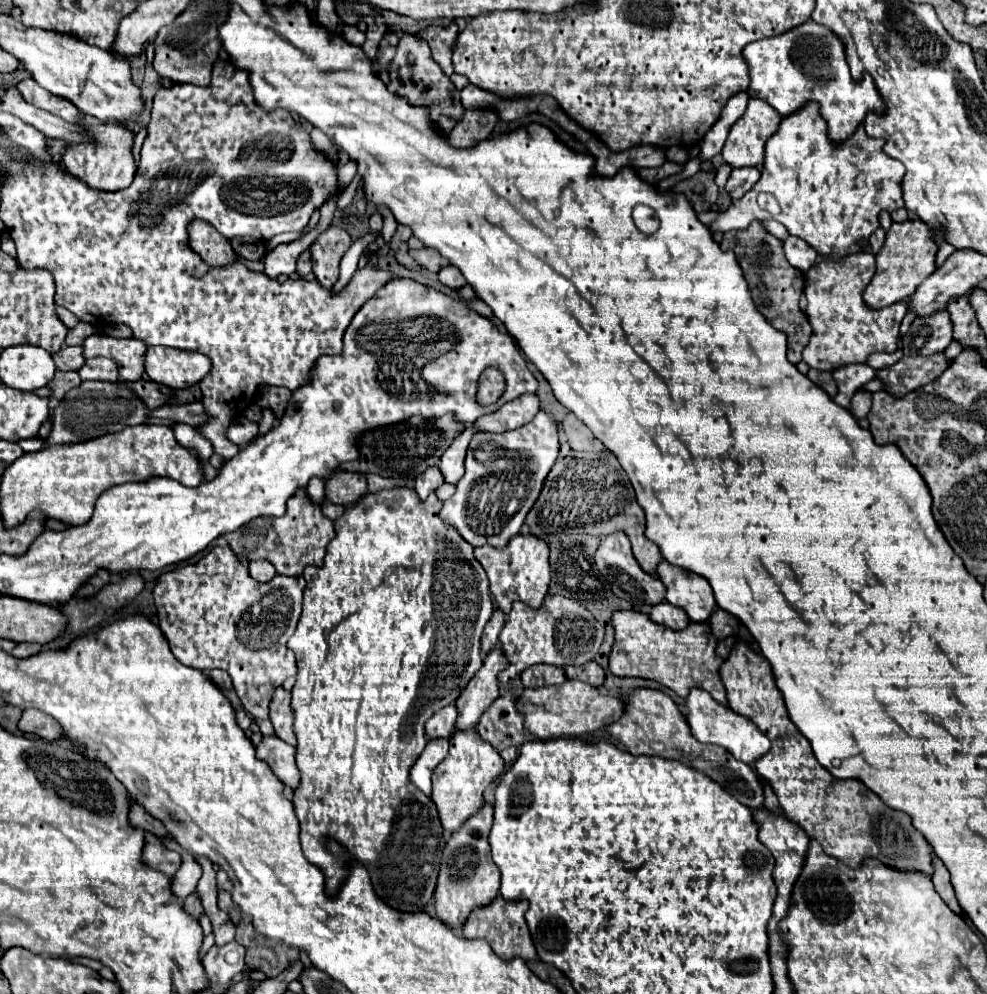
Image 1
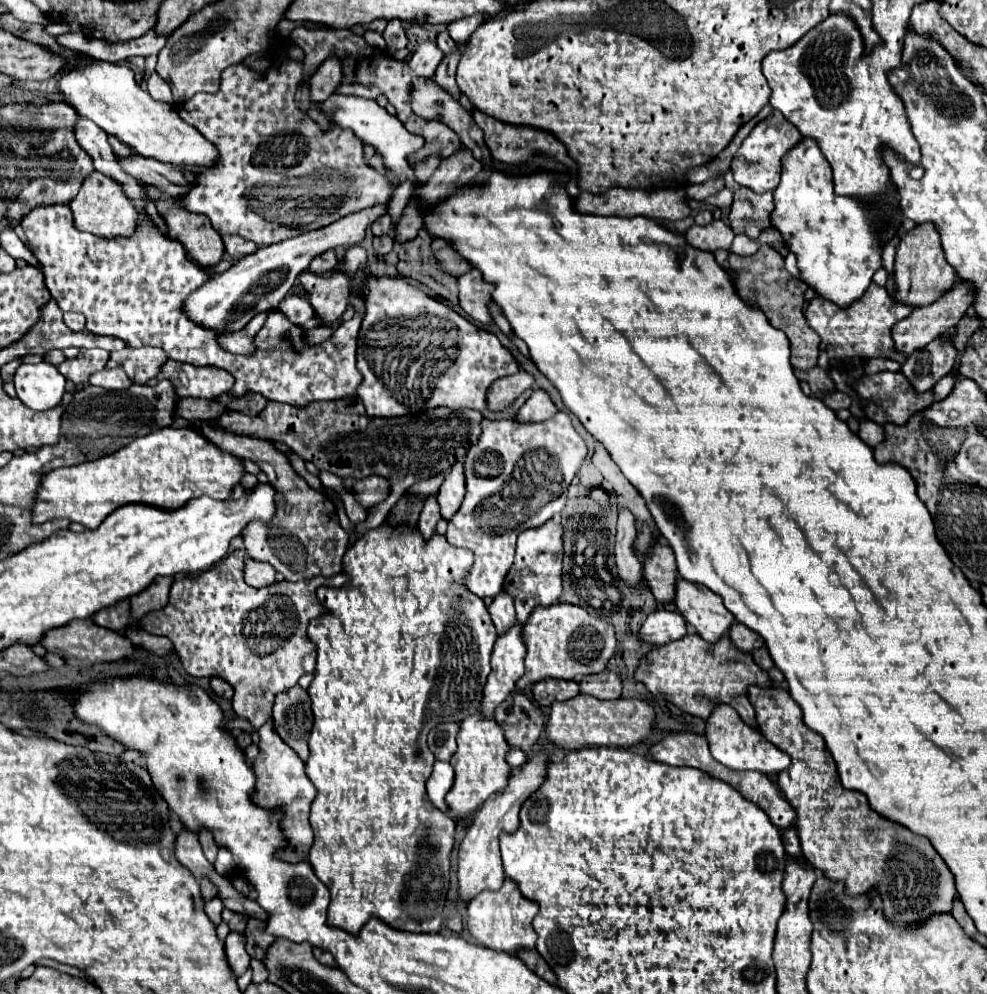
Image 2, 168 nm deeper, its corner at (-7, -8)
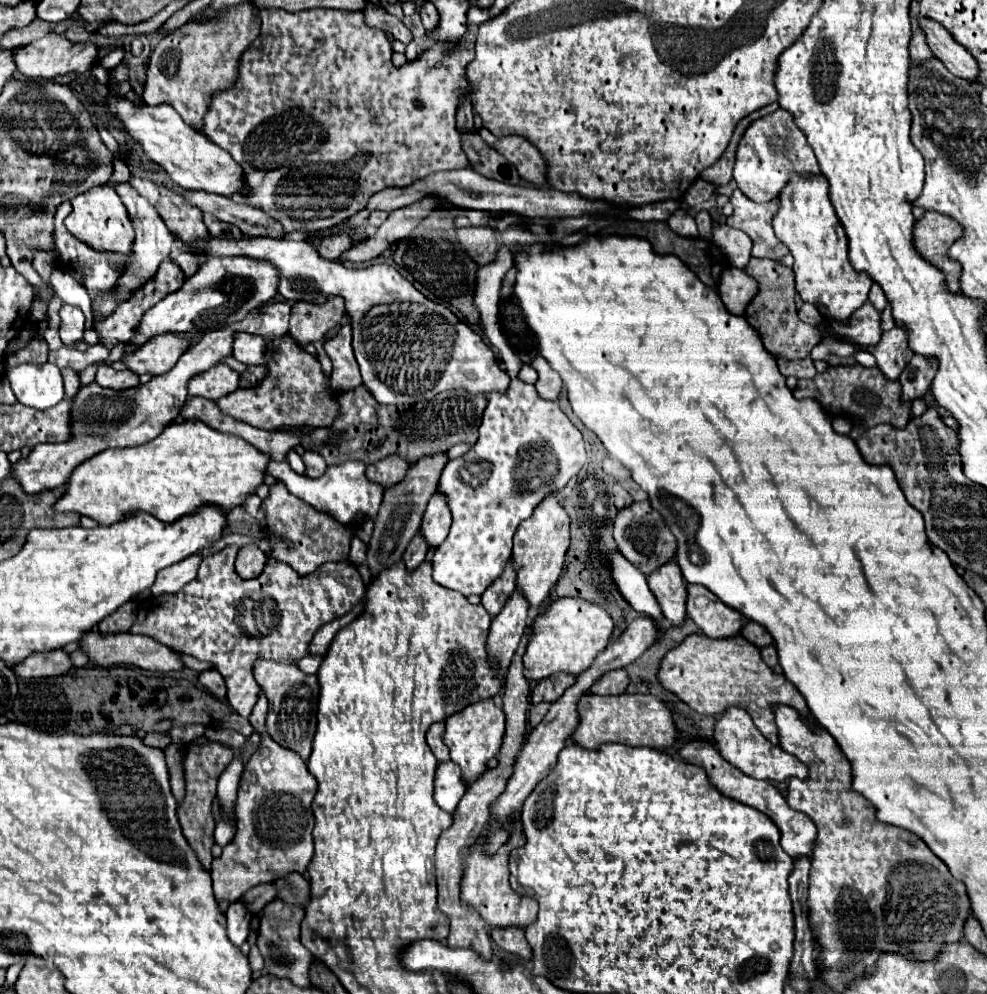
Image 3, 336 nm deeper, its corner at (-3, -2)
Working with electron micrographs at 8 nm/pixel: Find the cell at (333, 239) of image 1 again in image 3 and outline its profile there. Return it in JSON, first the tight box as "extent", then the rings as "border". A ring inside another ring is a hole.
{"extent":[289,296,345,344],"border":[[[331,296],[325,304],[293,304],[289,336],[299,344],[313,344],[335,328],[345,316],[345,302],[339,296]]]}

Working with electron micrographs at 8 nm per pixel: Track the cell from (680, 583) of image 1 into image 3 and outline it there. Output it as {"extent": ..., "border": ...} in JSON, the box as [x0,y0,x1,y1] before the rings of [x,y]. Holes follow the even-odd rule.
{"extent":[687,584,747,638],"border":[[[687,584],[687,614],[709,638],[731,638],[737,636],[747,622],[743,614],[727,608],[717,596],[707,592],[707,588],[697,584]]]}

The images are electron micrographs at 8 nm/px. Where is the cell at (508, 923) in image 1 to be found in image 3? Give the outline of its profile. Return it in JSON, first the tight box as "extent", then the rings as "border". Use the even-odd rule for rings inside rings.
{"extent":[461,816,537,926],"border":[[[515,816],[515,832],[511,832],[511,840],[507,840],[507,844],[503,844],[505,848],[499,848],[497,854],[493,856],[485,856],[483,850],[483,836],[479,838],[479,848],[477,844],[471,848],[469,856],[467,856],[467,868],[463,870],[463,884],[461,884],[461,898],[463,902],[471,904],[475,910],[479,910],[479,914],[483,916],[483,920],[487,924],[495,924],[495,926],[529,926],[535,918],[537,918],[537,902],[531,898],[525,898],[521,894],[517,894],[511,886],[509,886],[509,854],[511,850],[523,846],[523,830],[519,824],[519,816]]]}

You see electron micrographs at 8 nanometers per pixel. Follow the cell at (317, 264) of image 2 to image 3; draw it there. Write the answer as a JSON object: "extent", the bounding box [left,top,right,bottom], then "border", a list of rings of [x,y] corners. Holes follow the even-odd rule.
{"extent":[319,234,352,260],"border":[[[337,234],[337,236],[329,236],[325,240],[319,242],[319,254],[323,258],[329,260],[337,260],[341,254],[351,247],[352,236],[345,236],[345,234]]]}

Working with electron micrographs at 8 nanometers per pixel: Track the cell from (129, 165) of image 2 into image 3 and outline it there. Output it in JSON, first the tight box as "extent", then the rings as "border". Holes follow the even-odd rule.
{"extent":[185,190,283,238],"border":[[[185,190],[185,198],[189,204],[197,206],[201,212],[209,212],[215,218],[237,226],[247,236],[263,236],[275,238],[275,234],[283,234],[283,226],[279,220],[271,220],[267,212],[259,208],[251,208],[241,200],[225,198],[217,194],[207,194],[201,190]]]}

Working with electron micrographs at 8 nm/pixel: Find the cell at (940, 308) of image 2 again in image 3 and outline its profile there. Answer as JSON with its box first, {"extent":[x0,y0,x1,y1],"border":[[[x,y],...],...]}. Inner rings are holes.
{"extent":[818,326,913,380],"border":[[[818,326],[818,328],[819,328],[819,330],[821,331],[822,335],[823,335],[824,337],[834,337],[834,338],[839,339],[839,340],[842,340],[842,341],[847,341],[847,342],[849,342],[849,343],[852,343],[852,344],[854,344],[854,345],[859,346],[860,350],[864,350],[864,351],[867,351],[867,352],[871,352],[871,354],[873,354],[873,356],[875,356],[875,358],[877,358],[877,368],[879,368],[879,370],[881,370],[881,372],[883,372],[883,376],[885,376],[885,378],[887,378],[887,380],[899,380],[899,376],[901,376],[901,372],[903,372],[903,368],[905,368],[905,366],[907,366],[907,360],[911,360],[911,356],[913,356],[913,354],[911,354],[911,350],[909,350],[909,348],[907,348],[907,334],[905,334],[905,330],[903,330],[903,328],[897,328],[897,326],[895,326],[895,328],[893,328],[893,330],[889,330],[889,332],[885,332],[885,334],[883,334],[883,336],[881,336],[881,340],[879,340],[879,342],[877,342],[877,344],[875,344],[875,345],[873,345],[873,346],[860,346],[860,345],[858,345],[857,343],[855,343],[854,341],[852,341],[851,339],[846,338],[846,337],[843,337],[843,336],[840,336],[840,335],[834,333],[834,332],[831,330],[831,328],[829,328],[829,327]]]}

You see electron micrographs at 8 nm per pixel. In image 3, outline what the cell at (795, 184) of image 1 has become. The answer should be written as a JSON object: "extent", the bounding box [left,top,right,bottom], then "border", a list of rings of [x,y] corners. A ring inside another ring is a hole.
{"extent":[773,176,871,322],"border":[[[791,176],[791,182],[779,196],[779,212],[773,220],[777,238],[789,248],[795,258],[793,272],[797,280],[797,292],[803,302],[815,304],[821,316],[829,316],[837,322],[847,322],[851,314],[867,302],[871,280],[865,274],[857,274],[847,256],[847,236],[829,200],[829,184],[819,176]]]}

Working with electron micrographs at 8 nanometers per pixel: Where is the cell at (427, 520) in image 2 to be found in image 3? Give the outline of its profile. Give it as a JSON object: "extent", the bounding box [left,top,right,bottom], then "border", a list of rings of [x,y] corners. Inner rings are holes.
{"extent":[403,534,427,570],"border":[[[417,534],[415,538],[413,538],[413,542],[407,546],[407,550],[405,550],[405,554],[403,554],[403,562],[405,562],[405,568],[407,570],[415,570],[415,568],[419,568],[419,564],[425,560],[425,554],[427,554],[427,542],[423,540],[423,536],[421,534]]]}

